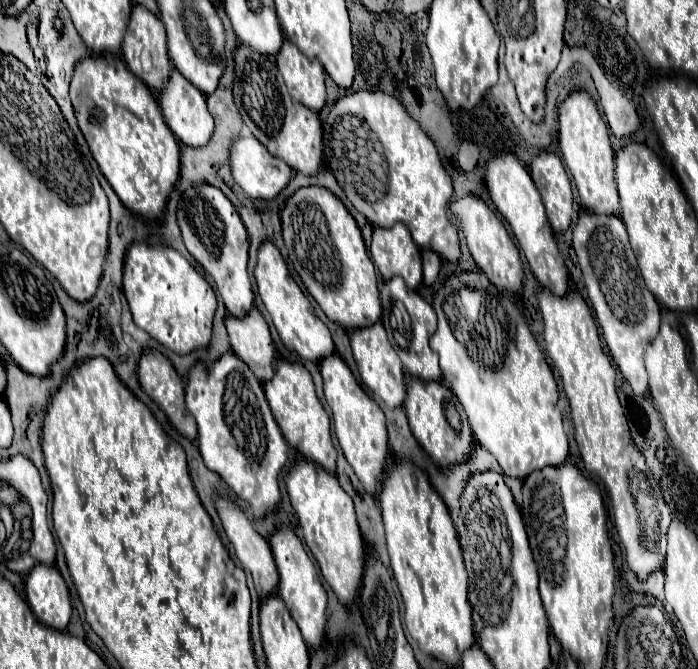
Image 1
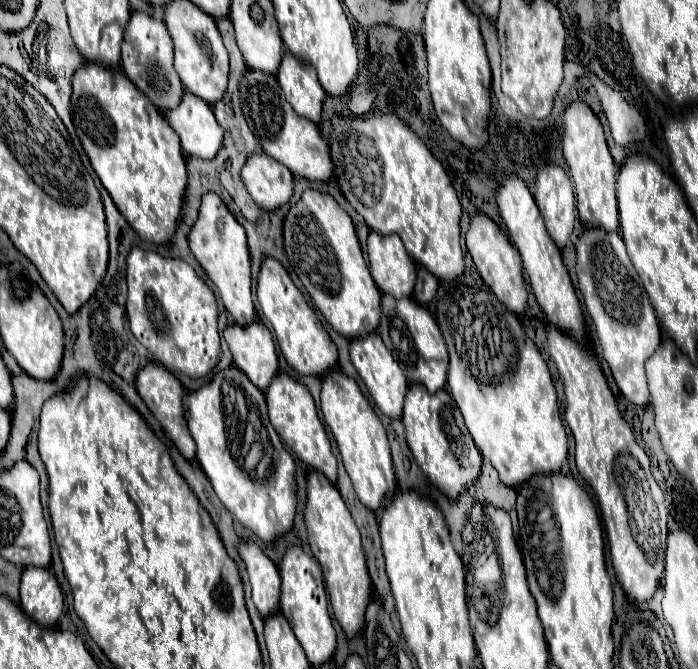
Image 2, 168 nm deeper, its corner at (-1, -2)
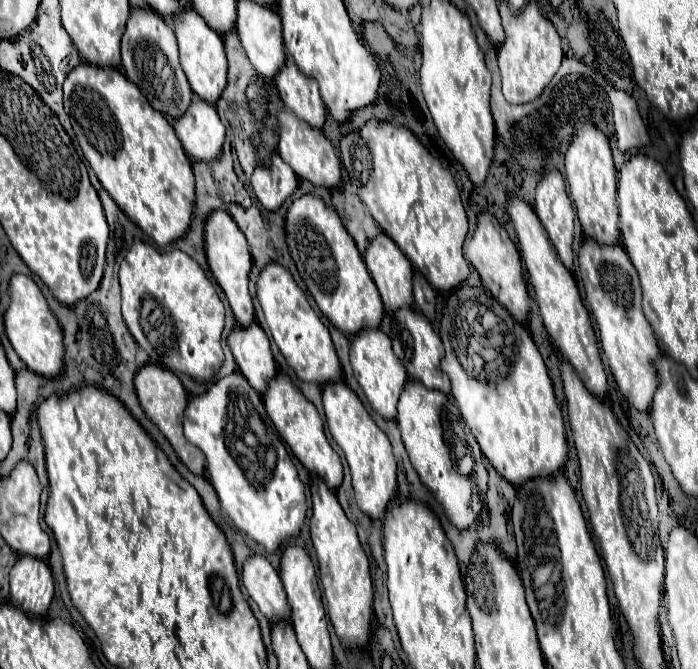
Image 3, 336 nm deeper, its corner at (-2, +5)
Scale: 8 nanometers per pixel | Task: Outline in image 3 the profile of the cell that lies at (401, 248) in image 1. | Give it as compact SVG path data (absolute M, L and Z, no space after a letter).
M378 233L370 241L364 253L364 263L388 311L400 309L400 305L414 305L412 263L406 259L406 255L386 233Z

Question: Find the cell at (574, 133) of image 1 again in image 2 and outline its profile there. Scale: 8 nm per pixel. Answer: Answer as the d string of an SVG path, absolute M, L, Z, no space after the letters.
M573 102L565 112L563 156L575 188L579 218L589 228L605 228L605 232L619 230L619 208L616 198L617 165L613 162L601 122L583 102Z

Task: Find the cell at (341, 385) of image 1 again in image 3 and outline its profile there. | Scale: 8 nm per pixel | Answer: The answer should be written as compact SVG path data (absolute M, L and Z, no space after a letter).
M330 381L324 385L324 413L328 419L328 429L334 437L334 441L344 451L344 457L350 465L352 473L352 485L356 493L358 507L372 519L382 519L386 513L388 503L396 495L396 465L392 455L392 445L384 431L376 425L376 421L370 417L358 395L344 383L344 381Z

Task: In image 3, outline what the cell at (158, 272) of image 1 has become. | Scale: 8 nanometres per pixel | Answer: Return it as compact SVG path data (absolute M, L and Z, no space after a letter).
M136 239L124 257L118 275L122 287L122 317L136 343L150 355L150 361L174 373L186 373L196 381L208 381L224 361L220 345L224 329L224 305L200 265L184 251L160 253L150 243Z

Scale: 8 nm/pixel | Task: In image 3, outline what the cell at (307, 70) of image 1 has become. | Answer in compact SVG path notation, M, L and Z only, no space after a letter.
M286 61L284 69L274 77L278 93L286 107L302 117L306 123L314 125L314 129L322 129L326 121L326 107L322 103L318 81L306 77L294 61Z

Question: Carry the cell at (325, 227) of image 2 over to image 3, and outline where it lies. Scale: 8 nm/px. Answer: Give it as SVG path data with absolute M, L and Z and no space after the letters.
M316 195L294 199L286 215L286 241L310 295L336 329L346 335L354 335L362 329L380 325L386 309L380 299L378 287L372 281L354 239L346 231L334 207L328 207Z

